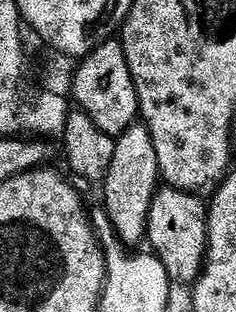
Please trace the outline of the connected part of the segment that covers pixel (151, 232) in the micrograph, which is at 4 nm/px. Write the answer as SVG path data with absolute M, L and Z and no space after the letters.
M161 186L157 190L154 201L150 205L150 217L148 218L147 242L152 242L151 250L156 258L162 261L169 280L173 284L195 284L197 277L204 270L204 256L208 254L208 209L205 200L199 194L188 191L175 191L173 187Z

